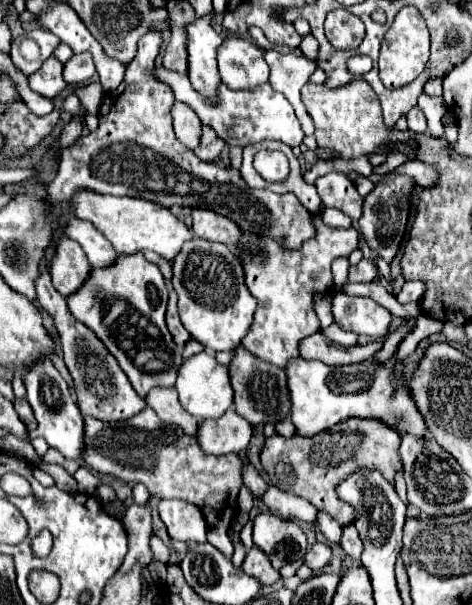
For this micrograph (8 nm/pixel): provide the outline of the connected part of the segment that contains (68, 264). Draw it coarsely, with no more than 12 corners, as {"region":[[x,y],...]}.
{"region":[[62,238],[52,260],[52,284],[74,294],[90,276],[82,246]]}

